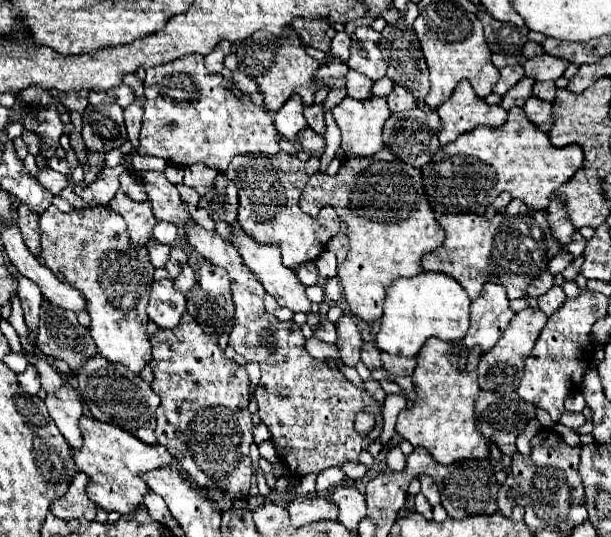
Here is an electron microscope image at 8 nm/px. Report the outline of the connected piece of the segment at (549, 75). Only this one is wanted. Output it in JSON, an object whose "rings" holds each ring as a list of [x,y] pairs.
{"rings":[[[542,53],[542,55],[528,59],[524,65],[524,71],[528,77],[532,77],[536,81],[550,81],[550,79],[556,81],[558,77],[564,75],[566,67],[568,67],[566,59],[554,59],[552,55]]]}

